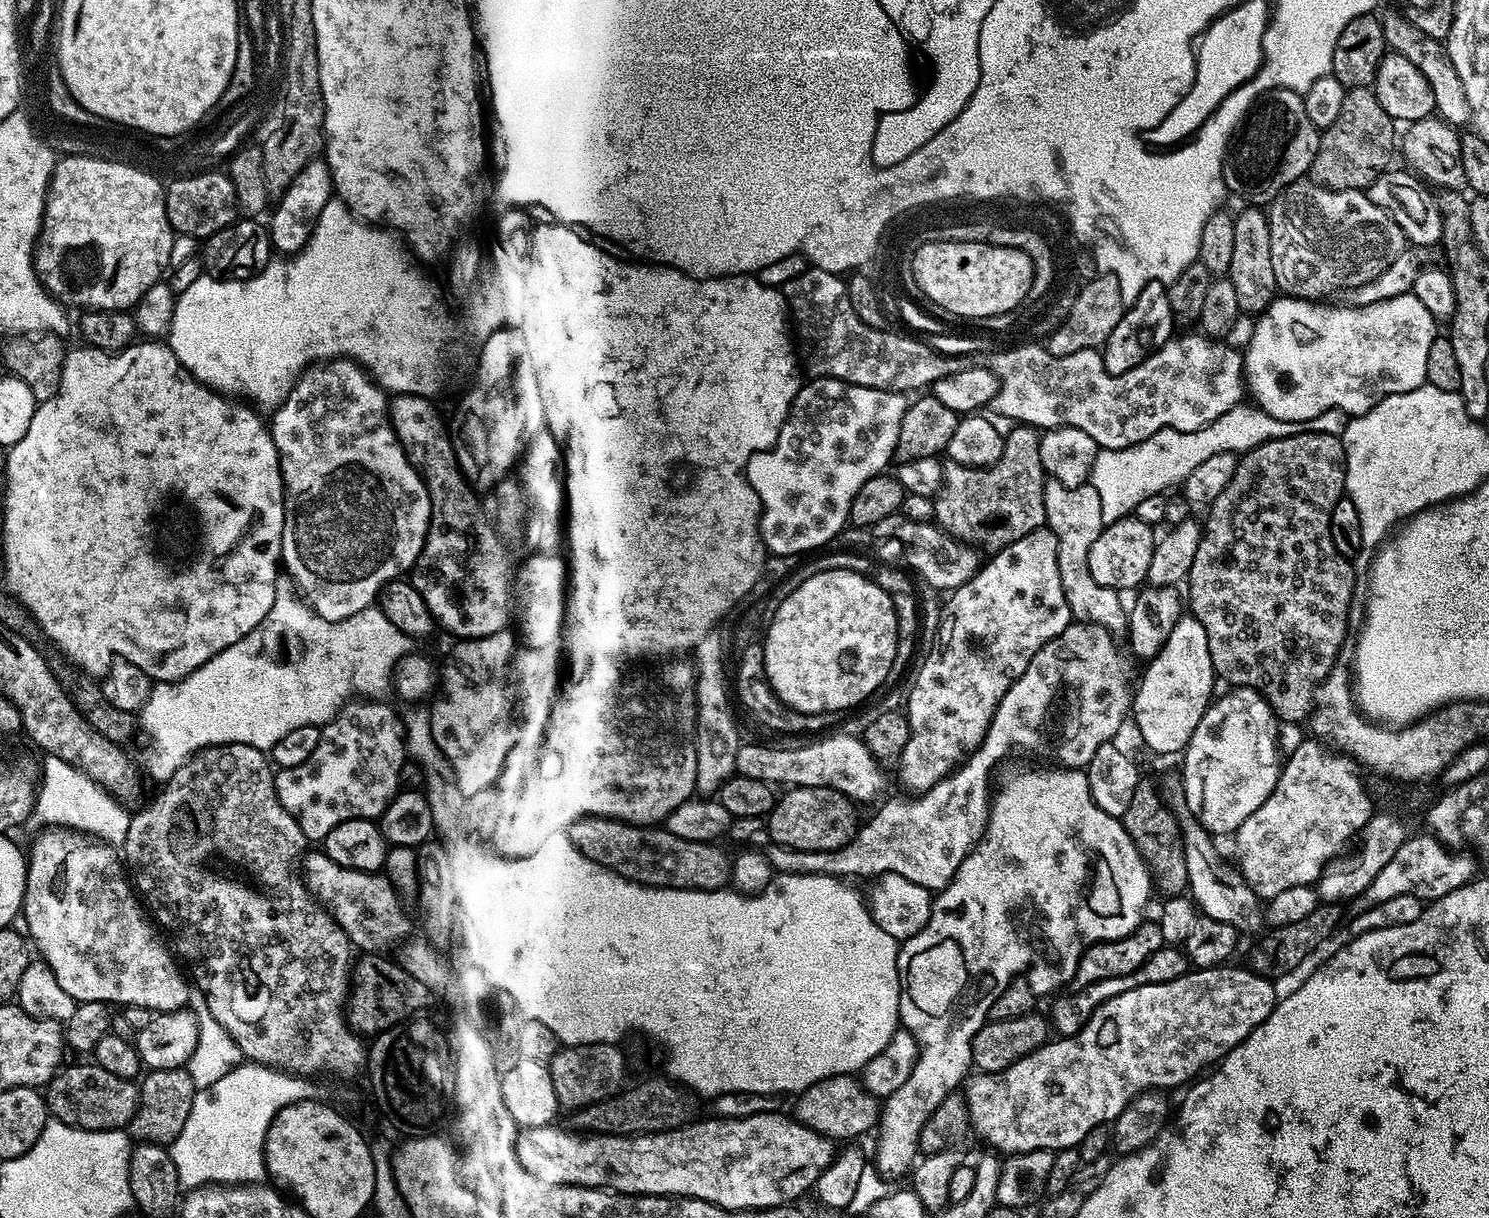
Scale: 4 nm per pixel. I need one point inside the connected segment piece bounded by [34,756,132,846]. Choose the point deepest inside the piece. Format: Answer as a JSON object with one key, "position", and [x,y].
{"position":[68,798]}

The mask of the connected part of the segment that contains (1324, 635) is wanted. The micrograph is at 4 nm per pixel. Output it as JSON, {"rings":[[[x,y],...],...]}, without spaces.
{"rings":[[[1307,432],[1306,434],[1294,434],[1286,438],[1278,438],[1277,440],[1268,440],[1265,444],[1260,444],[1257,448],[1251,448],[1249,452],[1243,453],[1237,459],[1236,469],[1234,470],[1234,478],[1230,478],[1230,483],[1226,486],[1226,490],[1222,490],[1222,494],[1218,494],[1218,498],[1207,509],[1208,521],[1205,519],[1202,524],[1202,535],[1200,538],[1200,545],[1198,546],[1198,554],[1194,554],[1194,566],[1190,566],[1188,571],[1188,579],[1186,587],[1188,587],[1188,596],[1186,592],[1186,604],[1190,609],[1191,615],[1198,622],[1202,622],[1202,630],[1206,630],[1206,642],[1210,646],[1210,662],[1214,666],[1217,677],[1221,681],[1229,680],[1230,685],[1236,688],[1252,688],[1258,694],[1264,696],[1264,700],[1273,710],[1276,719],[1285,724],[1296,724],[1299,720],[1309,719],[1310,713],[1314,708],[1314,693],[1320,686],[1320,681],[1325,680],[1328,672],[1338,663],[1336,656],[1340,652],[1340,647],[1344,644],[1344,635],[1348,632],[1348,607],[1352,604],[1355,593],[1355,570],[1354,564],[1351,559],[1339,553],[1335,549],[1334,542],[1331,540],[1331,511],[1334,510],[1335,503],[1338,502],[1340,497],[1345,495],[1346,489],[1344,487],[1344,442],[1343,439],[1334,434],[1326,434],[1325,432]]]}

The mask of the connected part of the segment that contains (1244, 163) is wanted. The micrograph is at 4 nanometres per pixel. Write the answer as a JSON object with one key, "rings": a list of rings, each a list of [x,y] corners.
{"rings":[[[1273,88],[1259,96],[1252,103],[1248,115],[1244,117],[1239,129],[1232,134],[1228,148],[1224,152],[1224,187],[1229,193],[1241,196],[1252,206],[1268,206],[1284,188],[1296,180],[1307,177],[1308,168],[1318,151],[1321,129],[1310,122],[1306,114],[1304,97],[1289,88]]]}

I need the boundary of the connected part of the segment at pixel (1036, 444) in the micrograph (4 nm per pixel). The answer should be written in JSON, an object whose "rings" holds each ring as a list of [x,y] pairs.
{"rings":[[[1016,426],[1013,427],[1013,432],[1010,431],[1004,437],[1004,450],[1002,458],[998,462],[989,466],[989,468],[969,468],[966,464],[947,463],[944,467],[946,477],[946,487],[941,491],[938,499],[934,504],[934,520],[939,527],[943,528],[949,536],[956,537],[957,540],[969,545],[975,546],[977,549],[989,548],[989,553],[995,554],[1000,549],[1010,546],[1014,542],[1018,542],[1018,538],[1022,538],[1026,534],[1030,534],[1034,530],[1045,527],[1049,505],[1046,503],[1046,484],[1044,488],[1044,480],[1046,481],[1046,473],[1042,466],[1042,454],[1040,453],[1040,438],[1041,433],[1031,426]]]}

